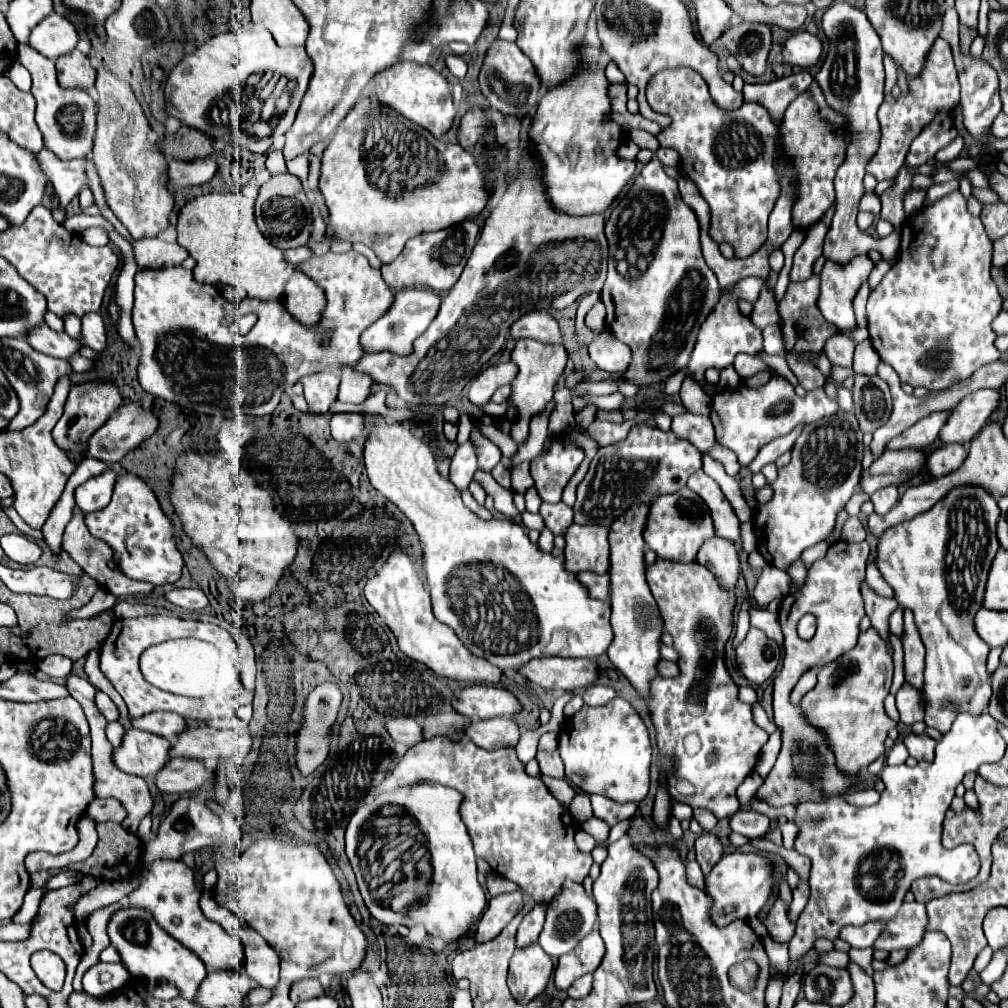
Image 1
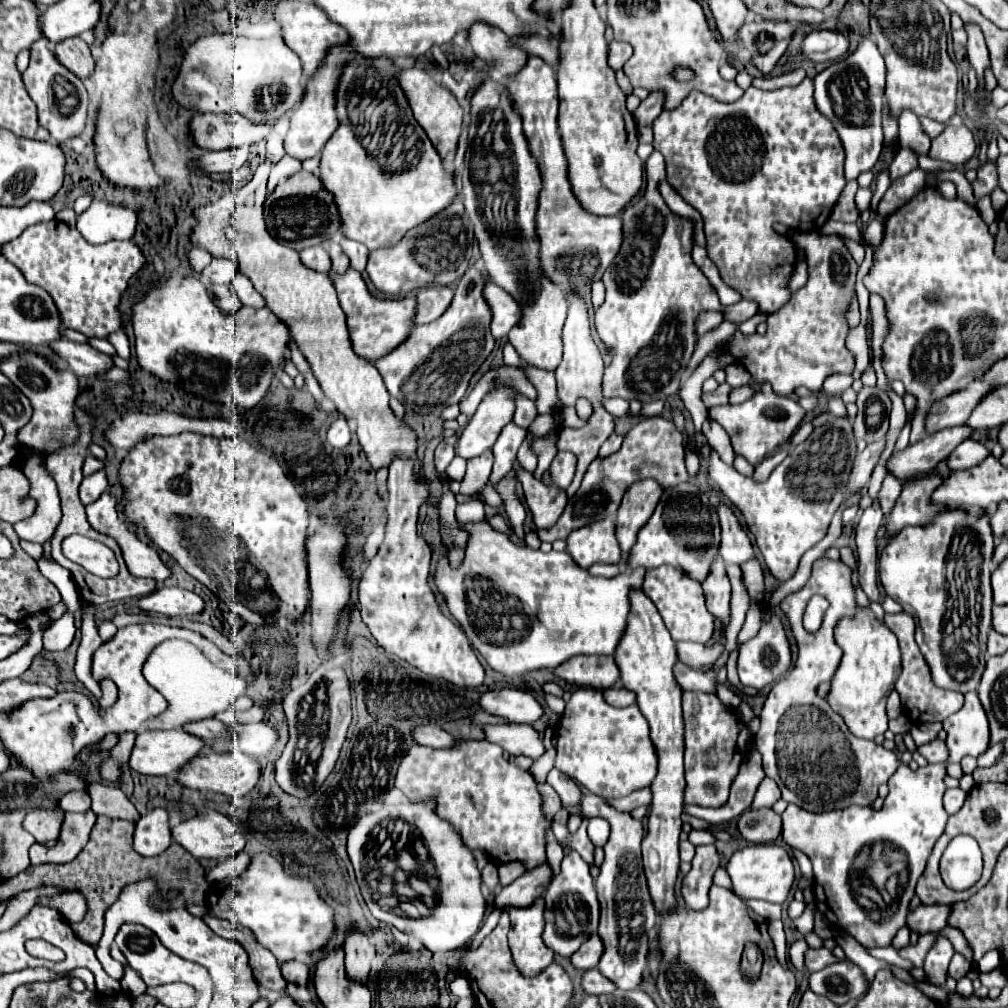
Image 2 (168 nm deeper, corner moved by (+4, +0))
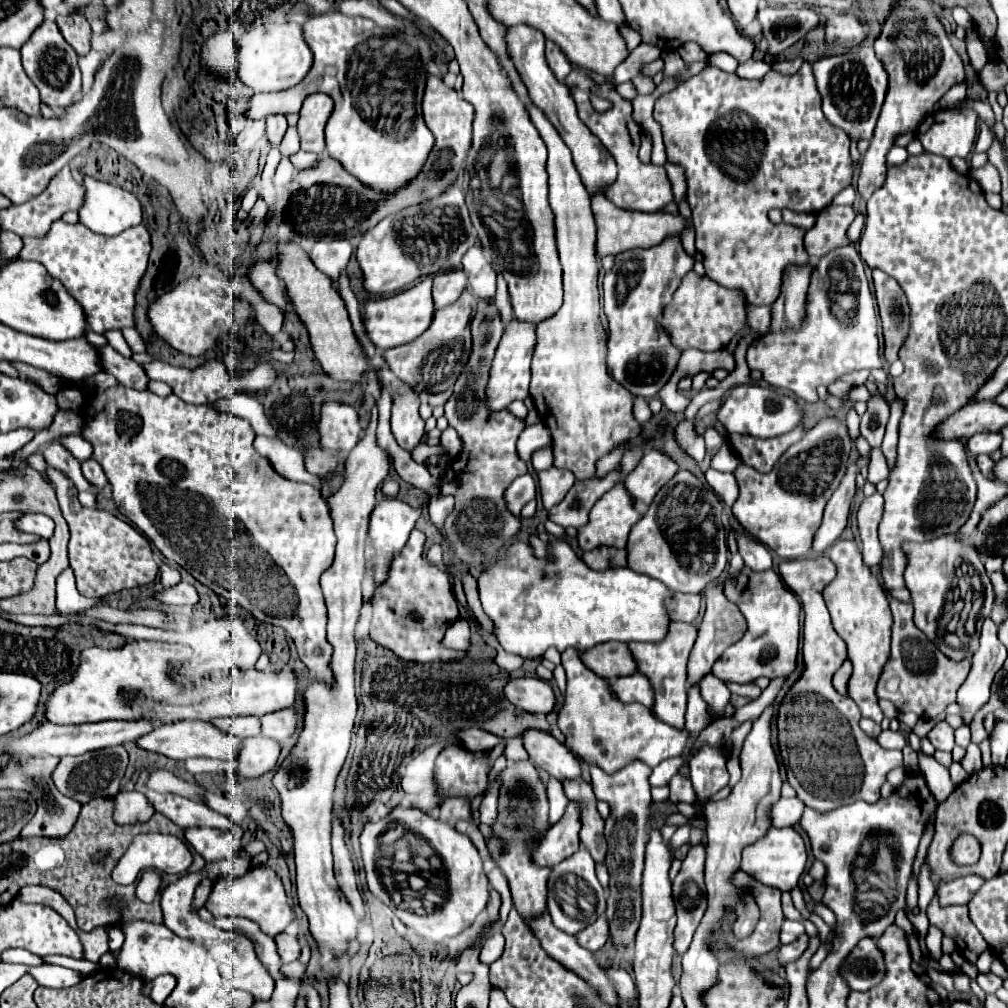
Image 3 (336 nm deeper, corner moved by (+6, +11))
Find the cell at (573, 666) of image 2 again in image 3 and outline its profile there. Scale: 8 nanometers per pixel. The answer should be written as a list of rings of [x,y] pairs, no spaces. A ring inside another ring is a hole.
[[[618,641],[594,645],[592,649],[582,651],[580,659],[590,671],[594,671],[598,677],[604,679],[616,679],[616,677],[632,675],[636,671],[636,665],[632,665],[632,659],[628,657],[626,643],[618,643]]]

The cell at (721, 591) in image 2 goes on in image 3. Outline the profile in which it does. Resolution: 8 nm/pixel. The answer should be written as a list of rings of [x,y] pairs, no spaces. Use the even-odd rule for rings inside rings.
[[[710,585],[706,589],[706,613],[702,617],[702,623],[698,627],[698,639],[692,647],[690,653],[690,661],[688,661],[688,683],[700,683],[700,679],[710,673],[716,657],[720,657],[720,653],[724,653],[724,649],[732,643],[736,643],[746,629],[746,621],[740,613],[740,609],[730,603],[724,595],[724,587],[722,585]]]

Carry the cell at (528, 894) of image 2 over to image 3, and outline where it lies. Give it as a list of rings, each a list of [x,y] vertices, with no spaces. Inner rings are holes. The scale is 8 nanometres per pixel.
[[[568,803],[564,817],[544,835],[540,845],[532,851],[532,861],[538,867],[554,867],[580,849],[580,819],[576,817],[576,805]]]

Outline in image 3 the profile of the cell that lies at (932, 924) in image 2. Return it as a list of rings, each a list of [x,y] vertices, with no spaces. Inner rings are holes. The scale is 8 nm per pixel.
[[[962,877],[952,883],[940,885],[940,889],[936,889],[936,897],[940,905],[944,907],[946,905],[966,905],[972,899],[972,893],[976,893],[976,889],[980,889],[982,883],[984,883],[982,877]]]

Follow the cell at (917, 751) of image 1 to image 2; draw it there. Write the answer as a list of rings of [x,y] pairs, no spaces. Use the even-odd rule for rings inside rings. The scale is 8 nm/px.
[[[934,738],[932,742],[924,744],[918,748],[918,752],[930,762],[930,764],[940,764],[940,762],[946,762],[946,756],[948,756],[948,748],[946,748],[946,742],[940,740],[940,738]]]

